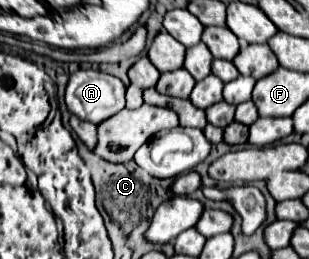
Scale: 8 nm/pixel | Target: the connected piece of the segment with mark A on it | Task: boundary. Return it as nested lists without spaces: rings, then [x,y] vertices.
[[[78,70],[66,86],[66,106],[72,114],[94,124],[124,108],[126,86],[120,78],[100,70]]]

